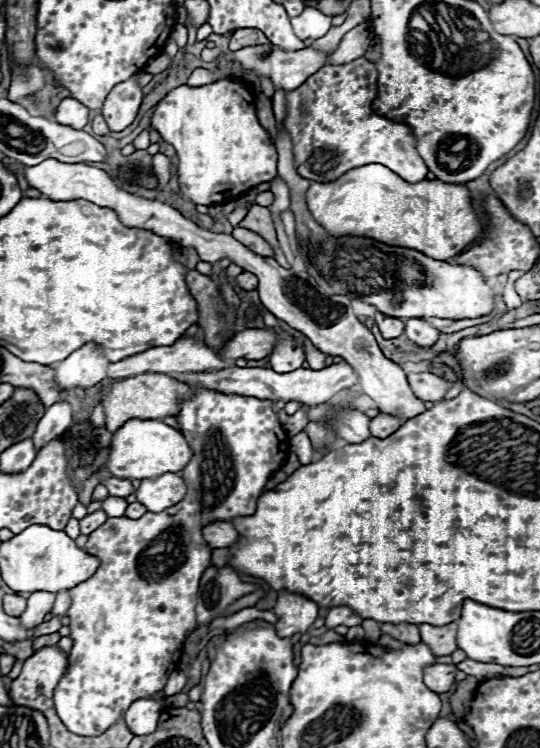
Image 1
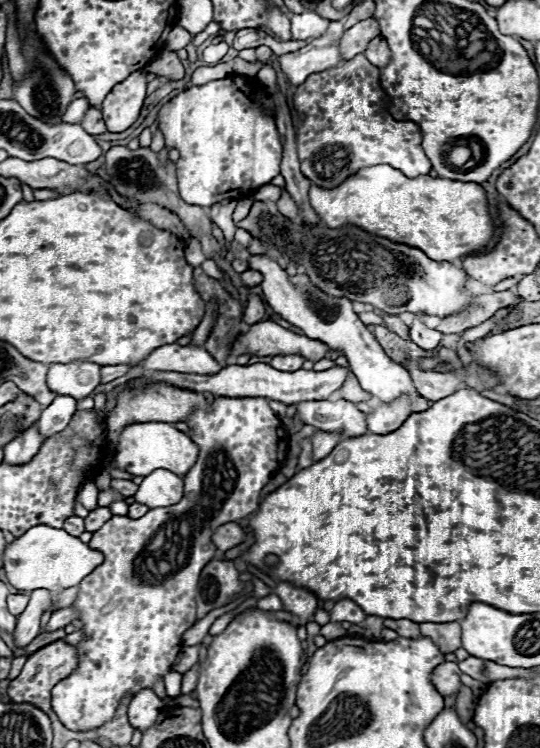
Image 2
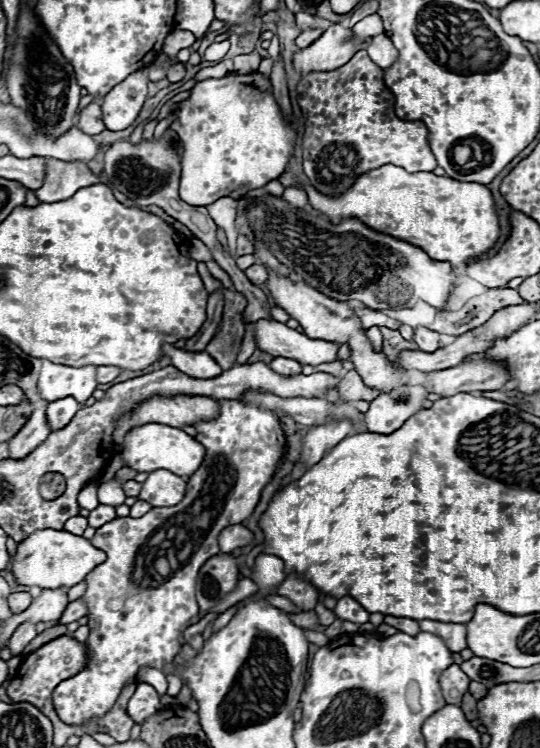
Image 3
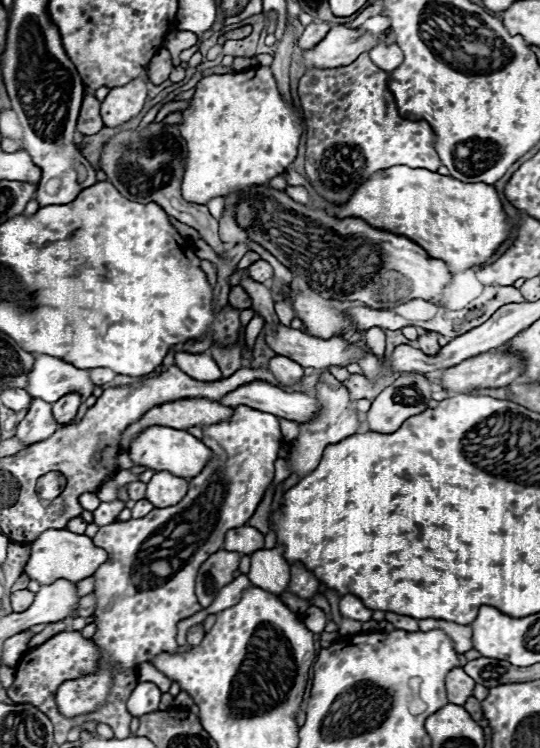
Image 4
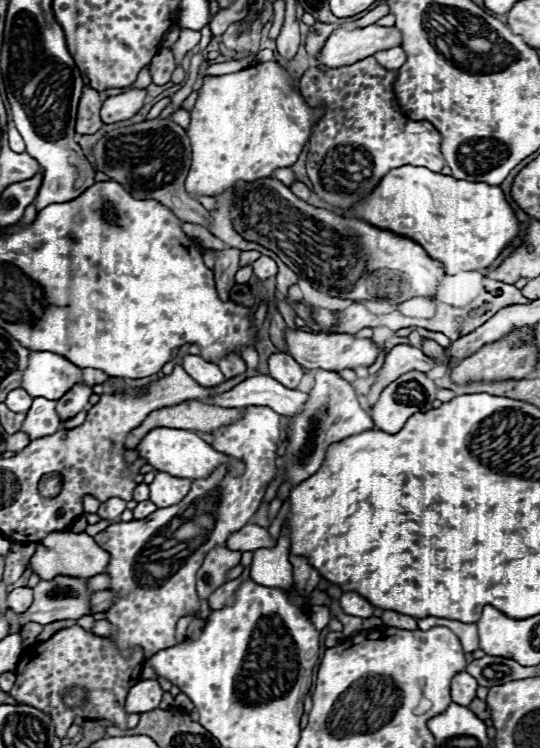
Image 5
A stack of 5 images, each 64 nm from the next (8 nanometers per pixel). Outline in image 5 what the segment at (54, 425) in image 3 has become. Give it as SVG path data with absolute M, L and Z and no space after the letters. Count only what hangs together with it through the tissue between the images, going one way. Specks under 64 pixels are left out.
M76 384L74 388L70 388L70 392L66 392L66 396L62 396L56 404L56 412L60 420L74 418L78 412L82 412L88 406L90 394L92 394L92 388L84 384Z

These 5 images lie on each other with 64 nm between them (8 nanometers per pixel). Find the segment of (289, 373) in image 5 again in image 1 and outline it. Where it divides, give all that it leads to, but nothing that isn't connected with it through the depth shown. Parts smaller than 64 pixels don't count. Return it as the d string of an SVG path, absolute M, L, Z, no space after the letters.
M282 332L280 336L282 336L282 340L274 348L274 352L270 354L270 366L276 372L292 372L292 370L302 366L306 356L304 356L302 348L294 346L294 338L292 336L288 336L286 332Z

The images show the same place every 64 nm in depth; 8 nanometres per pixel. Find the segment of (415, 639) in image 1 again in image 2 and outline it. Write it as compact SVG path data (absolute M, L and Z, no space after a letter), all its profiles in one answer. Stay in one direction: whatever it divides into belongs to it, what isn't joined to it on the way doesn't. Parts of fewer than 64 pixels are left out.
M386 618L384 626L396 630L398 636L406 636L406 638L418 638L420 636L418 624L412 620L390 620L390 618Z

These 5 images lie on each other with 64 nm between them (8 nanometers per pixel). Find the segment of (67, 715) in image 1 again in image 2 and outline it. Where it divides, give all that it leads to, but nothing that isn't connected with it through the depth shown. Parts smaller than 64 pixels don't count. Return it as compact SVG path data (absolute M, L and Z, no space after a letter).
M218 396L218 398L210 398L208 402L210 402L210 410L208 410L208 412L196 410L196 412L190 414L188 420L186 420L186 424L188 424L190 428L196 426L194 442L196 442L198 448L200 448L200 456L198 456L198 462L196 462L196 464L190 468L190 472L186 474L186 494L184 494L184 498L182 498L178 504L174 504L174 506L148 510L142 518L136 518L136 520L132 520L132 518L128 518L128 516L112 516L98 532L94 532L92 540L88 542L90 548L100 550L100 552L104 554L104 562L102 562L90 576L86 576L86 580L82 580L82 584L78 586L78 588L80 588L78 598L76 598L76 602L74 602L74 606L76 606L78 612L80 612L80 616L78 616L78 620L82 622L80 628L84 630L84 638L82 638L82 642L78 644L80 664L78 664L78 668L76 668L68 678L64 678L62 682L58 682L58 684L52 688L52 700L54 700L54 702L52 702L52 708L54 708L54 712L58 714L60 722L62 722L66 728L70 728L70 730L92 730L92 728L102 726L104 722L108 722L108 720L114 716L114 712L116 712L120 700L124 698L124 694L128 694L128 692L130 692L130 694L136 694L136 692L140 692L142 688L152 688L154 678L156 678L156 676L164 676L166 670L170 670L170 666L174 664L174 660L176 660L176 656L178 656L178 652L180 652L180 648L182 648L182 634L196 622L196 600L194 600L194 598L196 598L196 592L198 592L198 576L200 576L202 568L204 568L204 566L214 558L214 554L216 554L216 546L214 546L214 542L212 542L212 534L216 532L218 526L228 524L228 522L238 522L238 520L242 520L244 516L252 514L252 512L258 508L260 490L268 484L272 472L276 472L278 466L282 464L282 460L286 458L288 434L286 434L286 430L282 428L278 416L270 410L268 400L264 400L264 398L224 398L224 396Z

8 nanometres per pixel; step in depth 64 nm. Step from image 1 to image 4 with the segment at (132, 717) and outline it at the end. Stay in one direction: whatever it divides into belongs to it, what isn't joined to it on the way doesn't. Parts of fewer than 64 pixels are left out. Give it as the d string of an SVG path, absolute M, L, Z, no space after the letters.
M138 682L128 698L128 712L132 716L144 716L148 712L156 712L160 704L162 692L152 682Z

